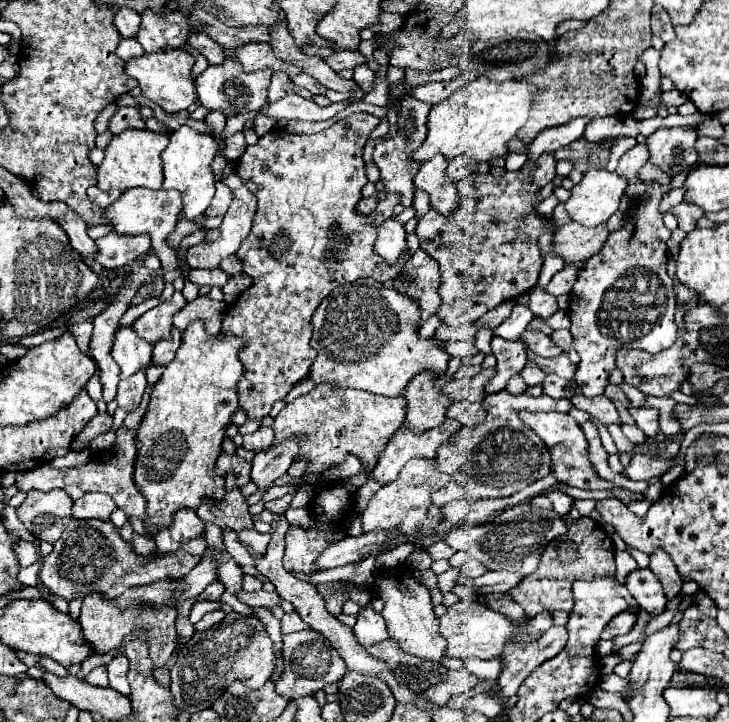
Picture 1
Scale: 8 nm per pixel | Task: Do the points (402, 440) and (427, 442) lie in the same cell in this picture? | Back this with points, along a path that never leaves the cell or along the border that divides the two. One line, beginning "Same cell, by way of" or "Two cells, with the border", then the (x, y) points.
Same cell, by way of (415, 442)

